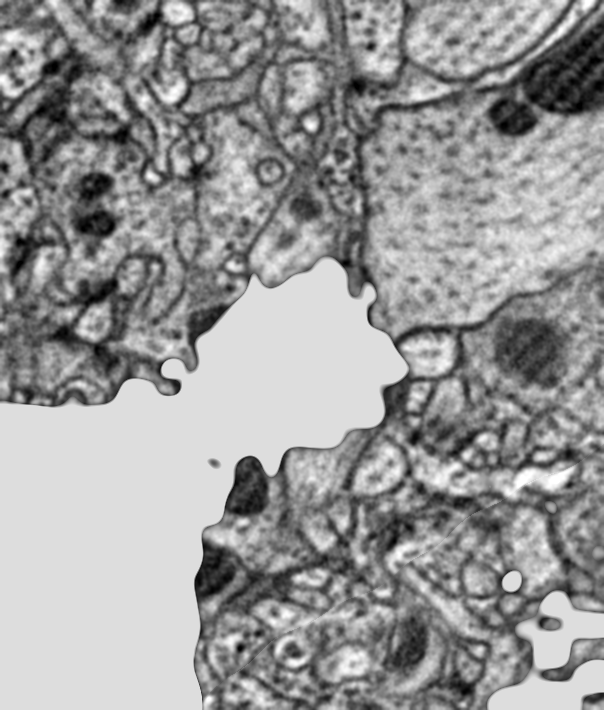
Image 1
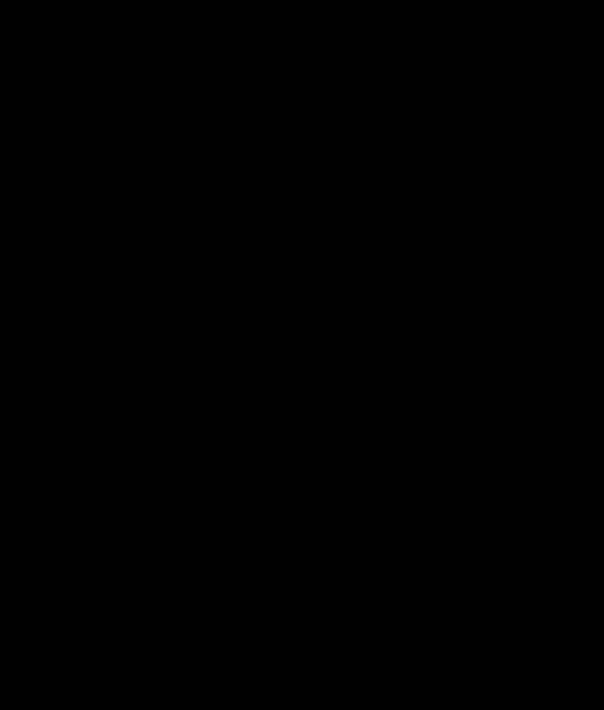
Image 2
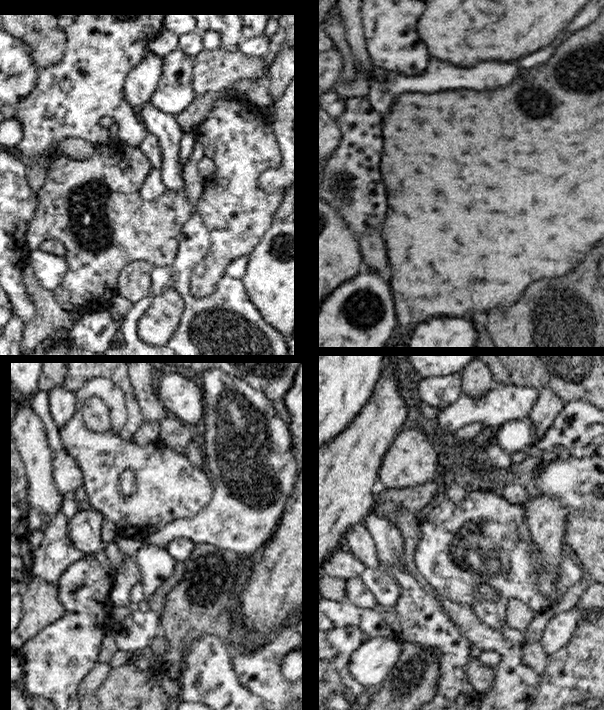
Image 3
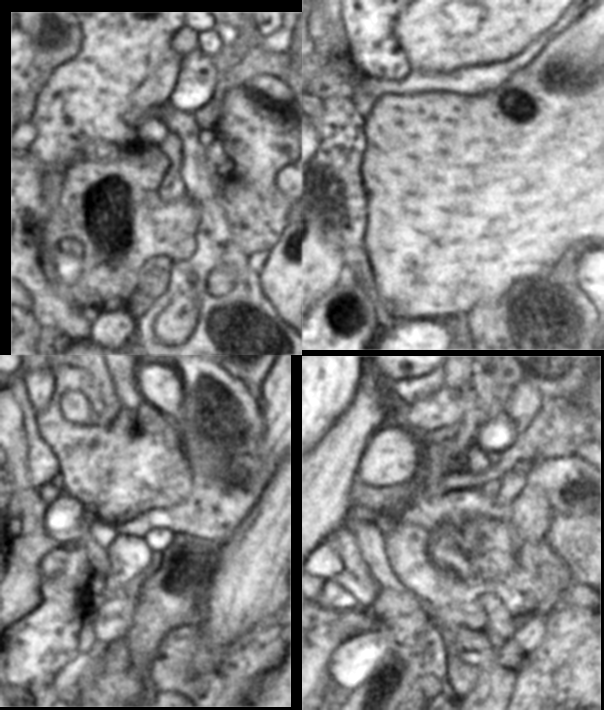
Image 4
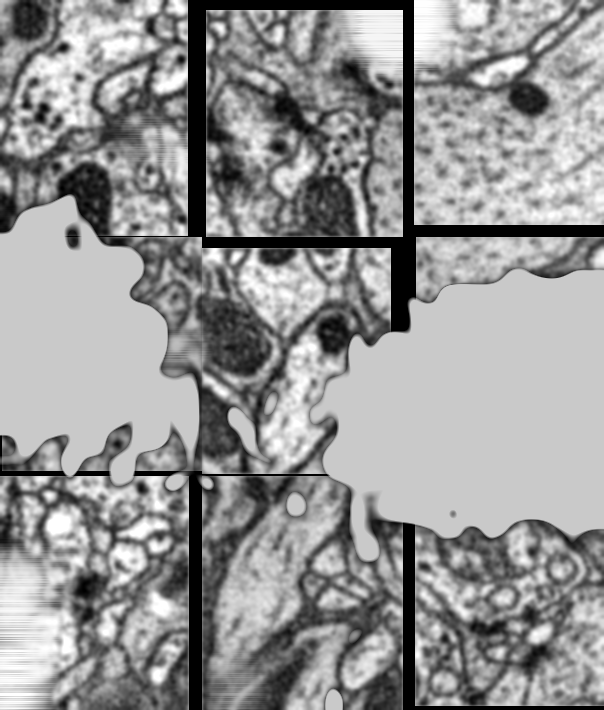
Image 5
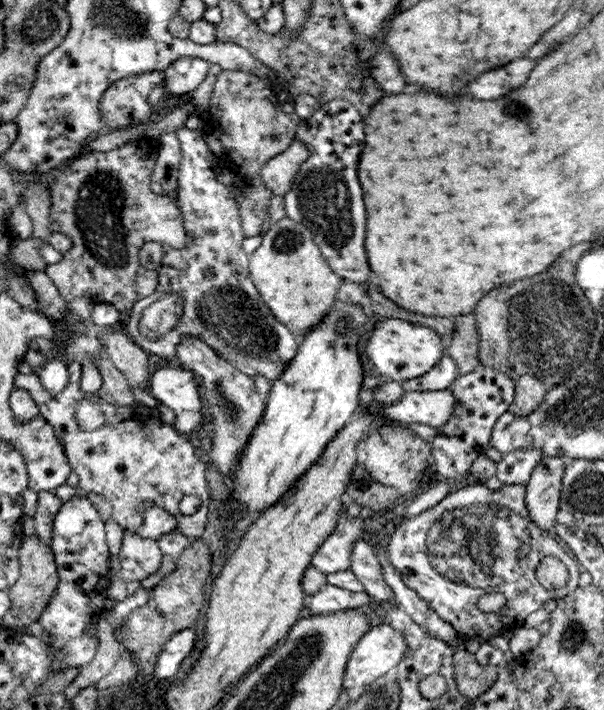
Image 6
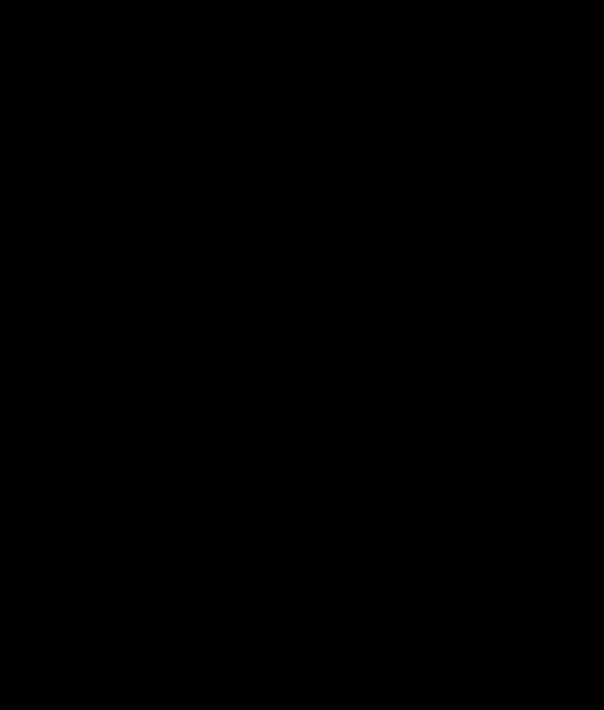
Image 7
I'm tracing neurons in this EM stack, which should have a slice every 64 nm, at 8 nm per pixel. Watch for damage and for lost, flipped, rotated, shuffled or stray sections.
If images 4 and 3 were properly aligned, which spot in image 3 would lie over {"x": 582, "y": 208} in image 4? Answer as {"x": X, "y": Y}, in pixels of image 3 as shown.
{"x": 599, "y": 205}

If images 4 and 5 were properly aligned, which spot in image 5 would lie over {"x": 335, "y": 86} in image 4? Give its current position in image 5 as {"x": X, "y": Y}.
{"x": 340, "y": 102}

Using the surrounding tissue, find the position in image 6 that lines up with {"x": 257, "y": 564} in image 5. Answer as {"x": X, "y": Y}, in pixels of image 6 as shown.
{"x": 257, "y": 561}

